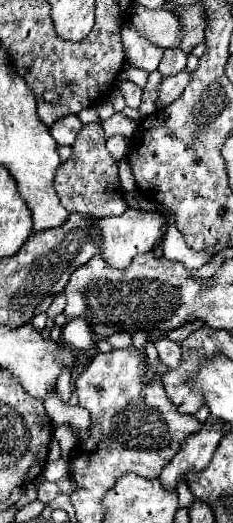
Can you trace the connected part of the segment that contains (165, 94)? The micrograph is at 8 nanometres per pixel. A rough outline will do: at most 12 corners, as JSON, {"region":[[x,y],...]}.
{"region":[[189,70],[163,78],[159,108],[171,104],[189,84]]}

